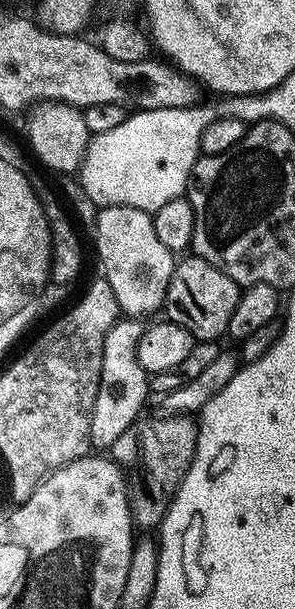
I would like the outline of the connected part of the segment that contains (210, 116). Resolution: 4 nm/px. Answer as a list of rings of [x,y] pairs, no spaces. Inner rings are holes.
[[[206,103],[200,104],[193,109],[144,109],[142,111],[132,112],[119,127],[113,128],[111,131],[94,134],[87,142],[87,154],[83,160],[83,166],[79,168],[77,180],[83,184],[83,189],[87,192],[87,197],[91,201],[96,201],[96,206],[106,207],[109,205],[120,205],[121,207],[137,207],[144,209],[149,214],[154,214],[155,210],[165,207],[165,203],[169,203],[169,199],[177,199],[184,196],[187,186],[191,180],[191,168],[194,167],[197,154],[199,153],[199,139],[203,134],[205,127],[209,123],[213,123],[216,119],[216,110],[210,109]]]

